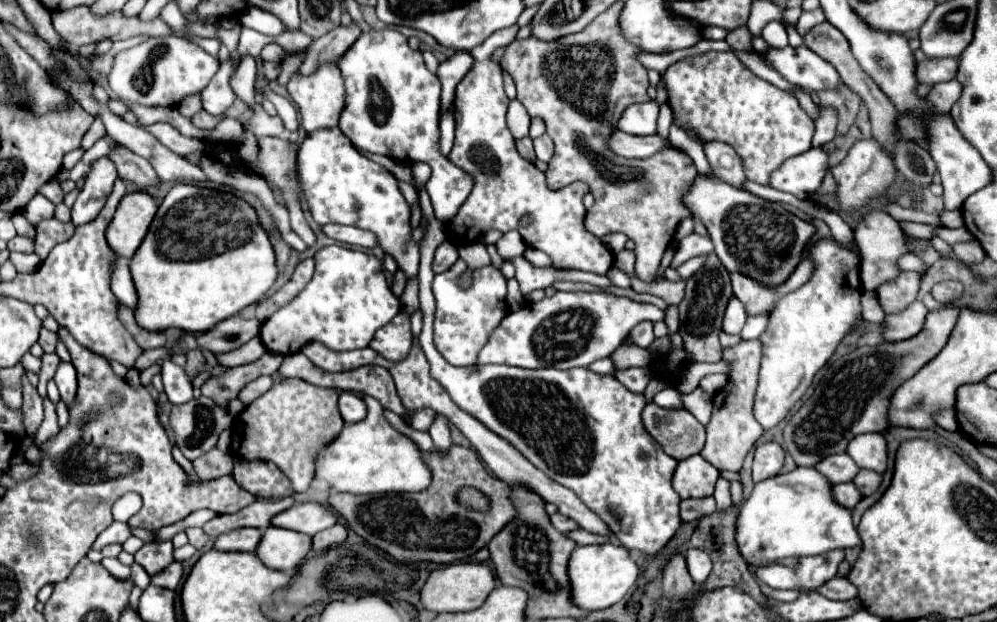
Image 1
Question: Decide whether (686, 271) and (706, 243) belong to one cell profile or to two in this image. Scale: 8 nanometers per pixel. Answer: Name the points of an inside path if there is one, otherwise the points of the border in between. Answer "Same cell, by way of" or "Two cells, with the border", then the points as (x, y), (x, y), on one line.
Two cells, with the border (677, 270), (682, 264), (684, 264), (684, 262), (687, 262), (692, 258), (701, 255), (708, 255)

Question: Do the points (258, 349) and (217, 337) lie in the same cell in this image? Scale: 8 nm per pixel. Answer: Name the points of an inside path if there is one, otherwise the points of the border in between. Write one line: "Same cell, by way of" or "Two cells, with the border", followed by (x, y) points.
Two cells, with the border (214, 353), (232, 351), (234, 348), (238, 348), (238, 346), (242, 346), (242, 344), (254, 338), (254, 336), (260, 335)

